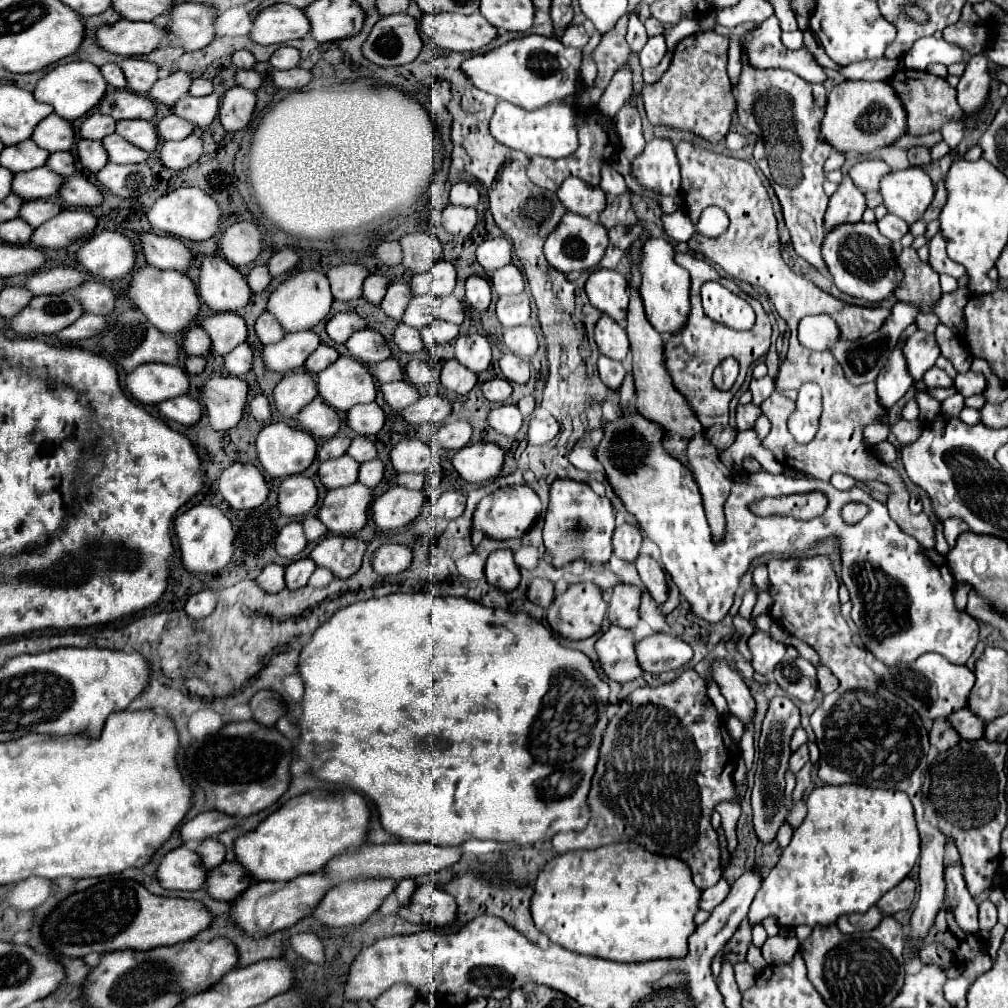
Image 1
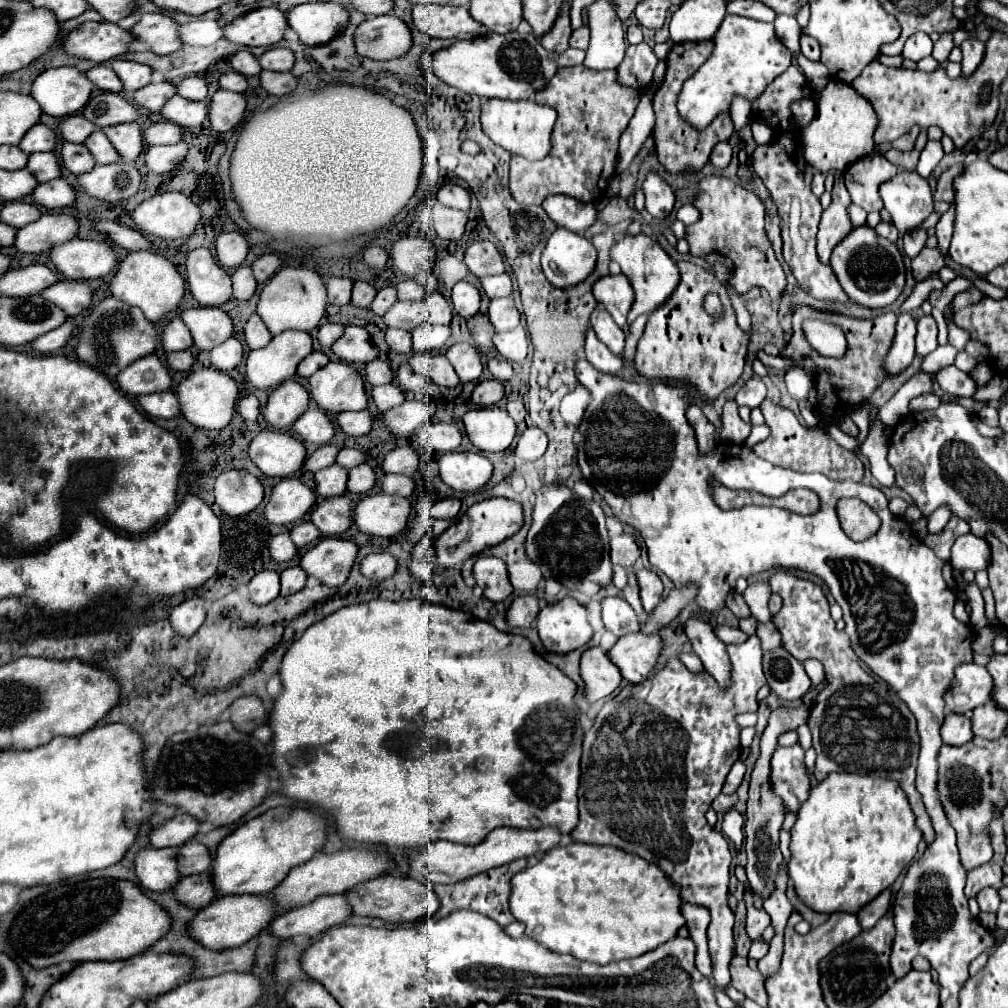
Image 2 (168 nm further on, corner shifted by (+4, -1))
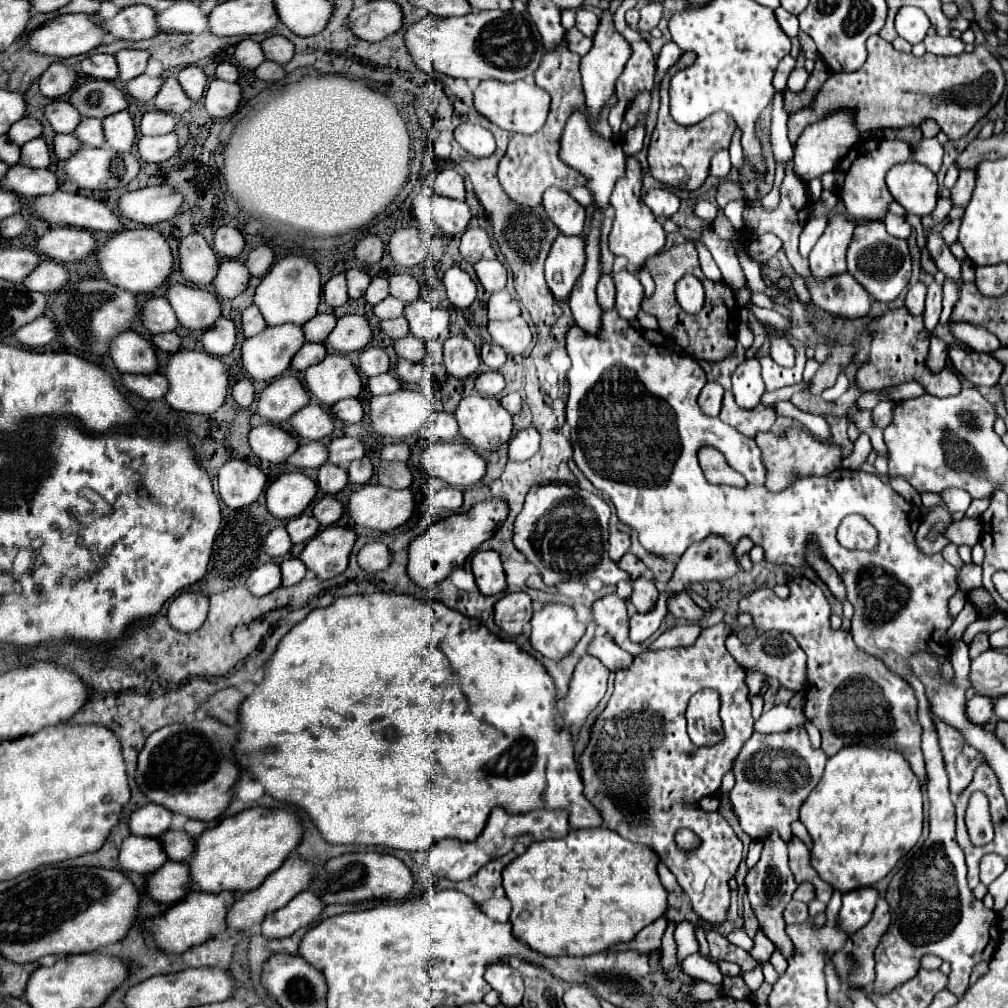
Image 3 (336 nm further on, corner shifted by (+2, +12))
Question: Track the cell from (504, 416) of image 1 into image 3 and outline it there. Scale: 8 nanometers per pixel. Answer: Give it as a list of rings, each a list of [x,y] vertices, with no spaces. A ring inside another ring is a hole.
[[[464,397],[454,417],[460,433],[478,451],[496,451],[512,437],[512,415],[496,397]]]

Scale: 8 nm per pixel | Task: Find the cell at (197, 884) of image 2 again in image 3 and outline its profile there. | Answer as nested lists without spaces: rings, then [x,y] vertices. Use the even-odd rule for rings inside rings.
[[[164,863],[164,867],[148,877],[148,895],[164,905],[178,903],[194,889],[188,863]]]

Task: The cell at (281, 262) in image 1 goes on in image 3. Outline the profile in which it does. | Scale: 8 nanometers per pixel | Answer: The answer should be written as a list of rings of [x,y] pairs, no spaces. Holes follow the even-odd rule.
[[[268,245],[256,247],[256,249],[248,255],[248,261],[246,261],[248,271],[250,271],[252,277],[264,277],[264,275],[270,271],[272,263],[274,263],[274,251],[272,251],[272,247],[268,247]]]

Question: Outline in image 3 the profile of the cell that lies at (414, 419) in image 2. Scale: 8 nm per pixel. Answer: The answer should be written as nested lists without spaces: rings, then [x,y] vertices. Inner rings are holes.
[[[400,389],[392,395],[372,397],[370,419],[374,431],[384,437],[410,437],[432,415],[434,407],[428,397],[418,391]]]

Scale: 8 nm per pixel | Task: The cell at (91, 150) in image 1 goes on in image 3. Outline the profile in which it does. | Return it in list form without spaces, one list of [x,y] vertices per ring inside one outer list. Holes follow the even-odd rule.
[[[58,133],[54,137],[54,153],[62,161],[70,159],[76,151],[80,151],[80,147],[82,147],[82,143],[80,143],[80,139],[76,139],[76,135],[60,135]]]

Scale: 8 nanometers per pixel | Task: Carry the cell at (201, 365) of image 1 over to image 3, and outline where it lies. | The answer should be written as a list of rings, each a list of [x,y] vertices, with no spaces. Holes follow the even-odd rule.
[[[160,333],[160,335],[154,335],[152,337],[152,341],[154,341],[154,345],[158,347],[158,349],[162,349],[162,351],[166,351],[166,353],[176,353],[178,349],[180,349],[180,335],[178,333]]]

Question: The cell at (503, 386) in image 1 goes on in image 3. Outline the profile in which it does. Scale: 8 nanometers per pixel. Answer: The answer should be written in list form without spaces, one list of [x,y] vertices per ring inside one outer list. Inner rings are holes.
[[[486,371],[476,377],[476,391],[484,397],[500,395],[504,389],[504,377],[498,371]]]

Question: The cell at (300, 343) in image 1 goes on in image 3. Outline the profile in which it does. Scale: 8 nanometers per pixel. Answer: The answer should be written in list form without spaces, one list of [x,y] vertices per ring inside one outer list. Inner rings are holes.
[[[284,323],[266,327],[262,333],[242,343],[244,369],[252,379],[270,381],[290,367],[292,357],[304,343],[306,337],[300,325]]]

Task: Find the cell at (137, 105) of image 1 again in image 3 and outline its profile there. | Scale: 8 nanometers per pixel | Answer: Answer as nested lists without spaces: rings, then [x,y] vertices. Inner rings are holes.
[[[92,79],[76,87],[72,91],[70,101],[82,113],[82,117],[96,117],[96,119],[104,119],[128,107],[126,93],[118,89],[112,81],[100,81],[100,79]]]

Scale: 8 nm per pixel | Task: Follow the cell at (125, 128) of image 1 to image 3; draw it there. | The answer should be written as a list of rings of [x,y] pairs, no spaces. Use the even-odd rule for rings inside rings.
[[[120,111],[114,115],[108,115],[104,121],[104,135],[106,145],[114,151],[130,151],[136,141],[136,127],[134,119],[128,111]]]

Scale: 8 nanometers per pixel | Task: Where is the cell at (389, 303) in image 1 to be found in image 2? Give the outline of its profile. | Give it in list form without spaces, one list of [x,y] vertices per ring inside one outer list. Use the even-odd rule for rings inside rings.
[[[382,288],[382,290],[378,290],[378,294],[376,294],[376,298],[372,300],[370,308],[372,308],[374,314],[384,316],[394,302],[396,302],[396,288]]]

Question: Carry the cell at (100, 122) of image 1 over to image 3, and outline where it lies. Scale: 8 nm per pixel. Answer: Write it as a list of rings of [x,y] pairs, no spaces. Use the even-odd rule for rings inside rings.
[[[68,101],[50,103],[44,111],[44,117],[48,119],[48,123],[56,133],[74,133],[74,129],[82,119],[80,111],[76,111],[76,107],[72,107],[72,103]]]

